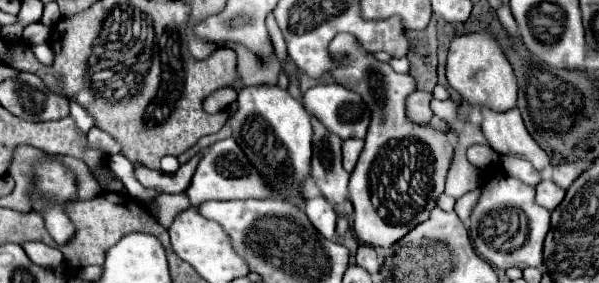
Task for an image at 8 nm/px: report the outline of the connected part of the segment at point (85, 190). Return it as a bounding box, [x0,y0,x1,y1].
[61,157,101,199]

